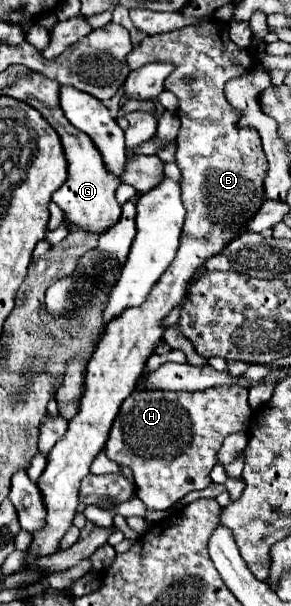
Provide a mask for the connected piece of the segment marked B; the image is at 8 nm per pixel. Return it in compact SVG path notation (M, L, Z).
M207 19L171 33L145 37L141 45L127 55L131 69L159 61L169 61L175 65L173 73L165 79L165 89L171 91L179 101L177 117L181 121L181 129L177 135L177 165L181 169L181 197L187 209L181 245L177 257L161 275L161 281L153 285L145 303L127 309L121 313L121 317L111 321L105 327L93 357L89 359L79 413L73 417L73 421L69 421L65 437L51 449L47 457L47 469L37 481L47 505L47 523L45 533L41 533L41 537L37 537L37 541L31 545L35 557L23 563L23 567L33 565L37 557L55 553L59 549L61 537L73 525L79 505L81 481L89 475L93 459L105 449L111 423L119 413L121 403L135 391L147 359L155 353L155 347L165 333L163 319L175 305L181 303L191 275L209 257L217 255L231 239L235 239L241 231L241 225L245 225L245 217L251 217L253 211L261 207L263 177L267 173L261 137L257 129L237 125L241 111L233 109L233 105L229 105L225 99L225 83L233 77L253 71L257 65L255 53L231 41L227 23Z

